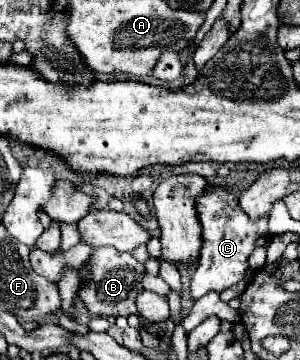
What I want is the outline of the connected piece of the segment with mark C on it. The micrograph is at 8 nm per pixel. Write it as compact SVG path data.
M222 188L206 190L196 200L196 210L202 226L202 256L200 264L192 276L190 284L190 298L198 300L208 292L224 292L236 282L242 280L246 268L248 268L248 256L252 254L258 240L268 240L272 234L268 232L268 214L260 222L250 222L250 218L238 208L238 192L226 192Z

